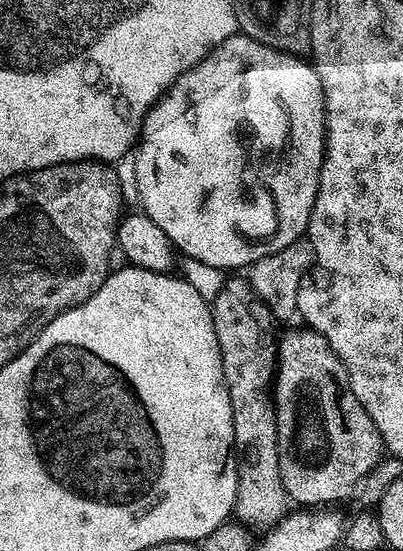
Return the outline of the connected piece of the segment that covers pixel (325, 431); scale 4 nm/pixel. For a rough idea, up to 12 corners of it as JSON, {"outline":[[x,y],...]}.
{"outline":[[307,326],[276,349],[278,470],[332,506],[385,455],[346,366]]}

